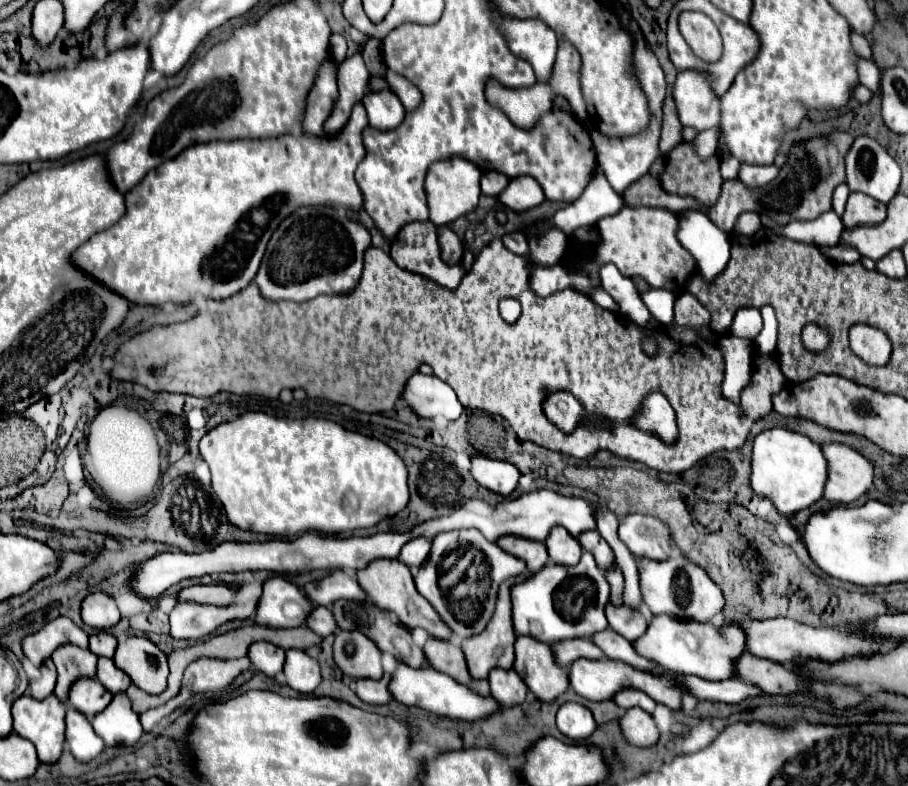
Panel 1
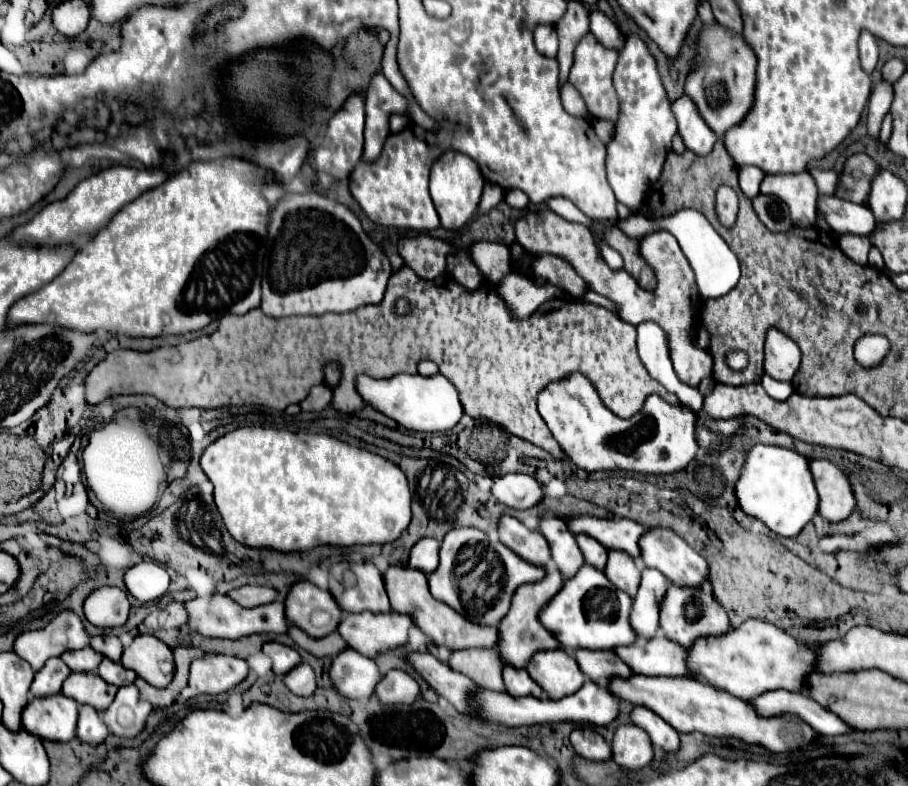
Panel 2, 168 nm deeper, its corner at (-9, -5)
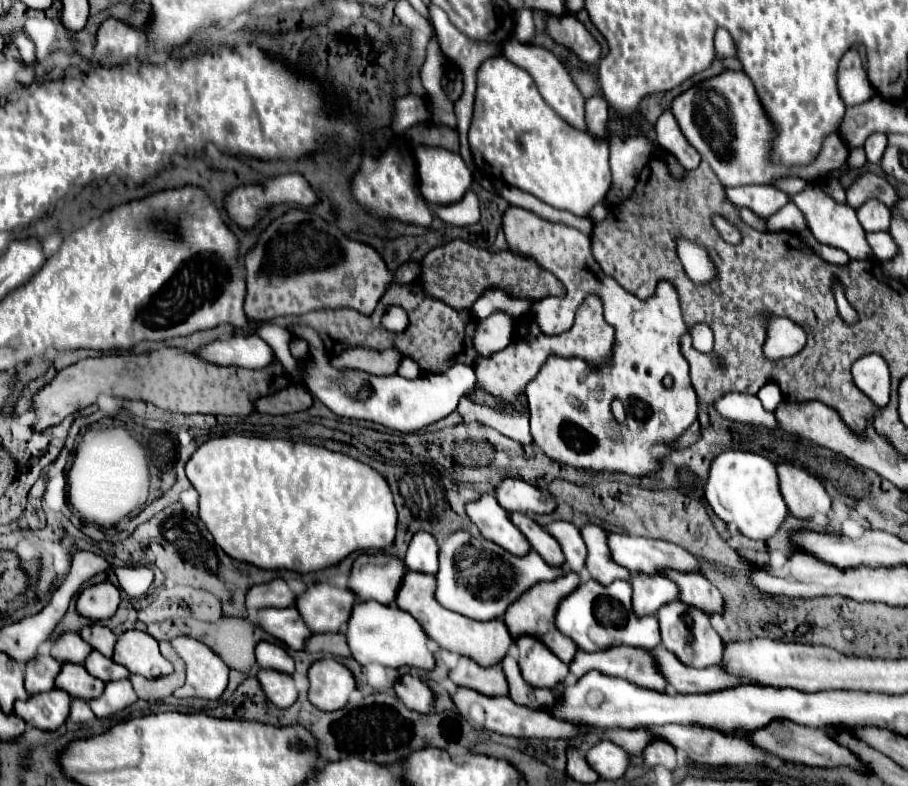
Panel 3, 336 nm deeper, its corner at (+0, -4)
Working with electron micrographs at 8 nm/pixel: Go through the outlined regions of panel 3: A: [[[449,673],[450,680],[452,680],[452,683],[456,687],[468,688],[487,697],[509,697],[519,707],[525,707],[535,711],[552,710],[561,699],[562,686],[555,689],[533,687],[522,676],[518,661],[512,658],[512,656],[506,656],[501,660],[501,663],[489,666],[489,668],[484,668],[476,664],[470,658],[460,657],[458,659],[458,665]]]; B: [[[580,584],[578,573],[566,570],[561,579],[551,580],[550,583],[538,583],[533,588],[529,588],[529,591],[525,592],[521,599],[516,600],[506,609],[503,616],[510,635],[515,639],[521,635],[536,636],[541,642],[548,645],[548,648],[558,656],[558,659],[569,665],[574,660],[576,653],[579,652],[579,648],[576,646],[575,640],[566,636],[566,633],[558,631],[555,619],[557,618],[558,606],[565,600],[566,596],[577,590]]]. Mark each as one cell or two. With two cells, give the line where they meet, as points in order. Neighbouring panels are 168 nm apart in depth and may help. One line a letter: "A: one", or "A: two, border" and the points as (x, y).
A: two, border (501, 663), (500, 667), (508, 685), (509, 696)
B: one

